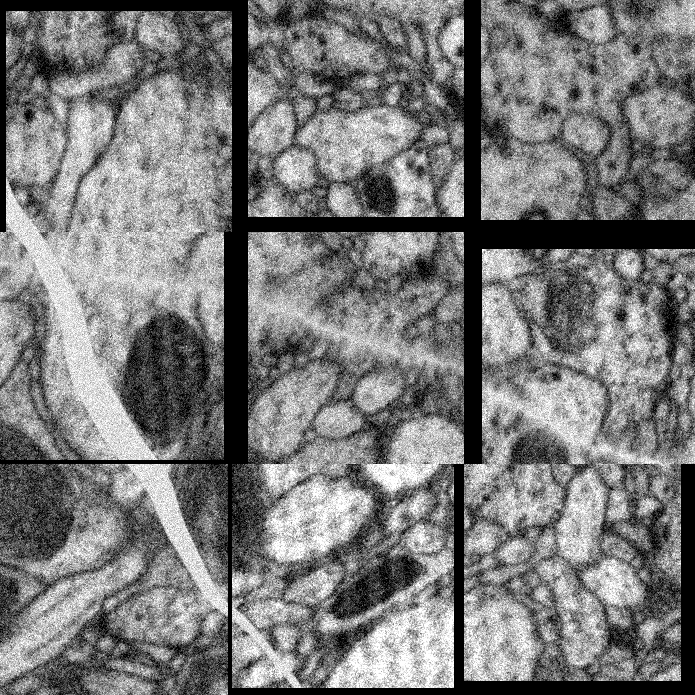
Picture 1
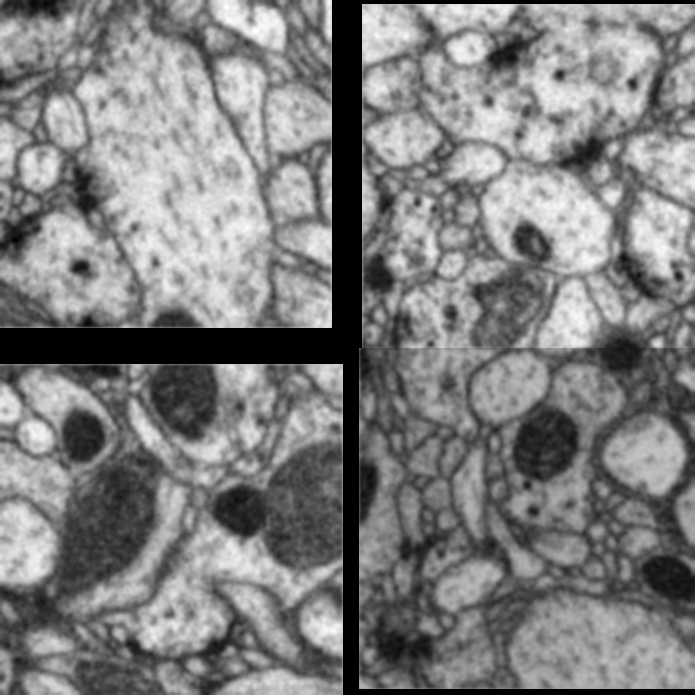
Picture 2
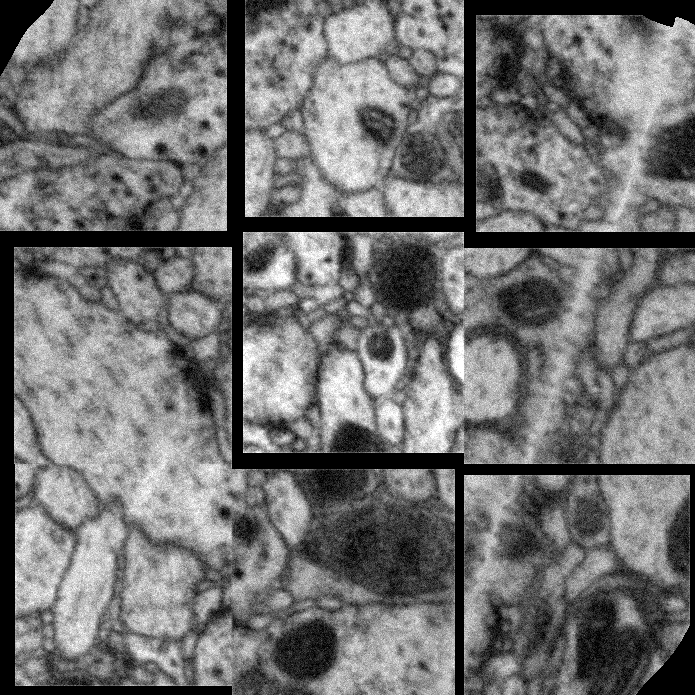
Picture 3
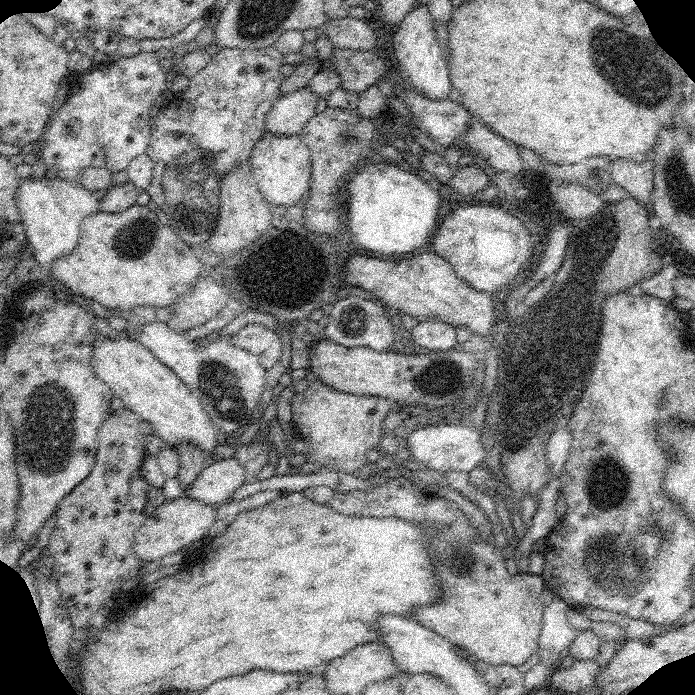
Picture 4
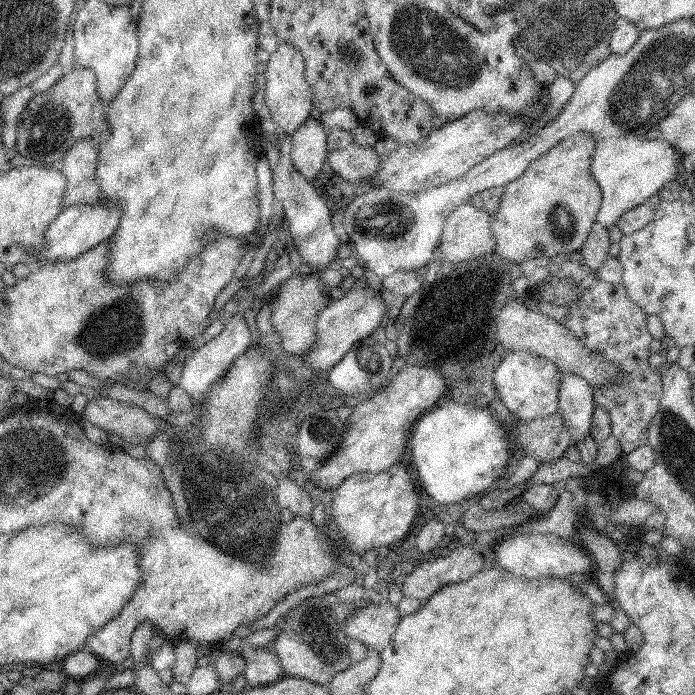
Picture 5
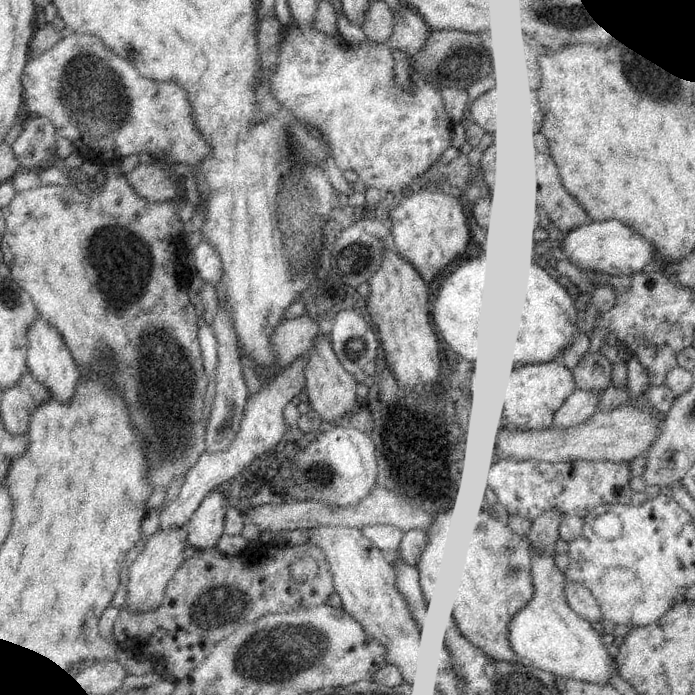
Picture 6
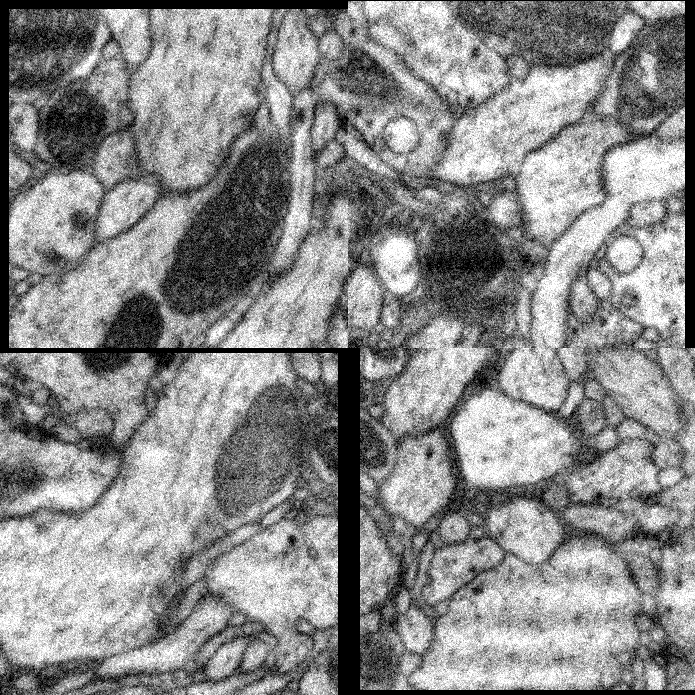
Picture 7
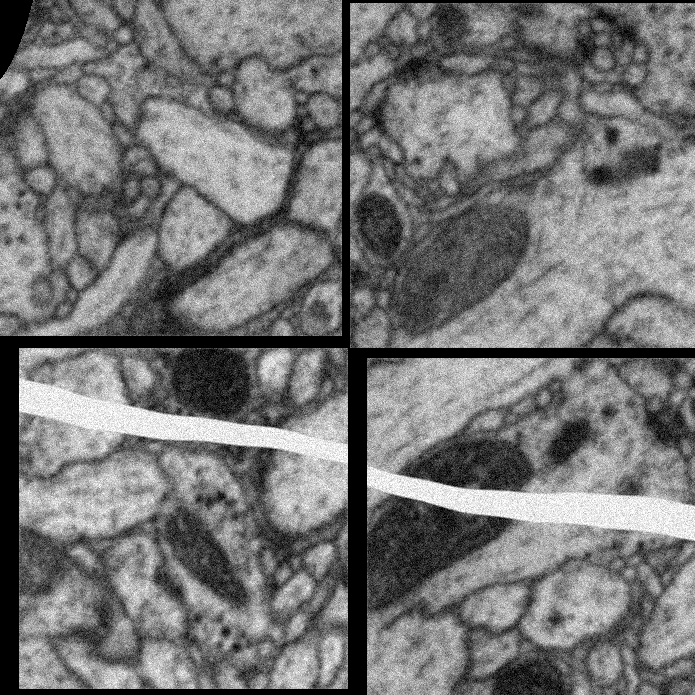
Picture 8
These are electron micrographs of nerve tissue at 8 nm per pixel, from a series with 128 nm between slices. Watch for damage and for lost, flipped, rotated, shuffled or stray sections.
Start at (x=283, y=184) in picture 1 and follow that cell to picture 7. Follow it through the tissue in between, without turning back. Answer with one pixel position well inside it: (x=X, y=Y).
(x=327, y=121)

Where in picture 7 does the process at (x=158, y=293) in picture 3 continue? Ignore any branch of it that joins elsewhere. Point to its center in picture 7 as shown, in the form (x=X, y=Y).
(x=296, y=55)

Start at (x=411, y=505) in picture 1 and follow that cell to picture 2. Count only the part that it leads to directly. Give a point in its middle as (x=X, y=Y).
(x=634, y=512)

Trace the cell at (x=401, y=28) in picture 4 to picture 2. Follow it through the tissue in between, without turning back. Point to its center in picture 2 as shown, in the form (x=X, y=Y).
(x=468, y=584)

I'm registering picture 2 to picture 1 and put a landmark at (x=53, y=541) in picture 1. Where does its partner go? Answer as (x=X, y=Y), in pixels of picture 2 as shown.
(x=281, y=546)

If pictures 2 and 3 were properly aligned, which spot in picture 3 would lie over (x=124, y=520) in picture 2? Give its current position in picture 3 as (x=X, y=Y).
(x=383, y=561)

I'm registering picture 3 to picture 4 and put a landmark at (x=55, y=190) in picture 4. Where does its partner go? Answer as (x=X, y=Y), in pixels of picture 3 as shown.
(x=397, y=14)

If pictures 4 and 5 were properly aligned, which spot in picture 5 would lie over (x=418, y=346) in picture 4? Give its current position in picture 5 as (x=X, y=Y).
(x=311, y=408)

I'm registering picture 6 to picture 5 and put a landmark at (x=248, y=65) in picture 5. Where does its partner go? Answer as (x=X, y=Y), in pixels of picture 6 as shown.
(x=118, y=557)

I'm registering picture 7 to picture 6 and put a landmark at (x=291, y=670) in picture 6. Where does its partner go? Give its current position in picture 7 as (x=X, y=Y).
(x=436, y=37)

